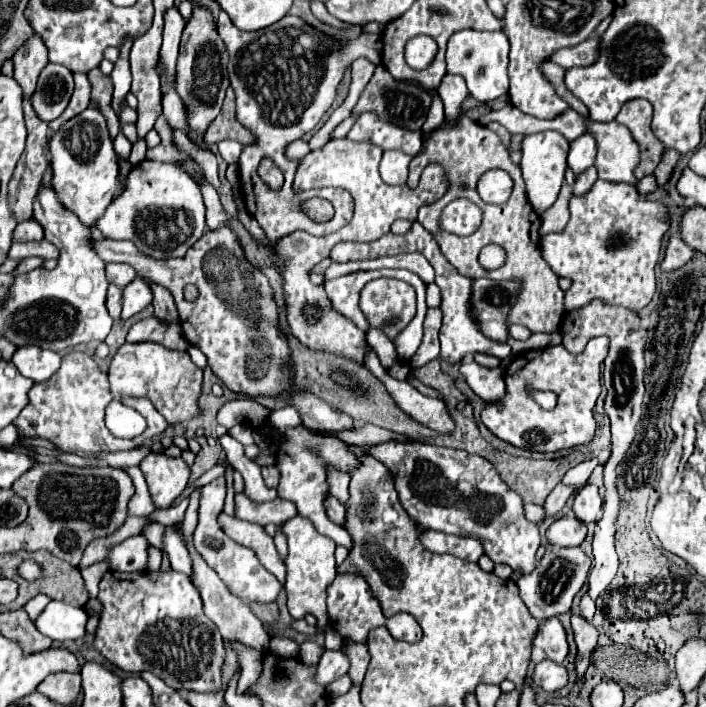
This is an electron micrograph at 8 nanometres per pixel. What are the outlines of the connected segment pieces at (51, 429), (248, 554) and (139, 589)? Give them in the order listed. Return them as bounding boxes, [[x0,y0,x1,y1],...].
[[14,354,166,458],[194,478,282,602],[94,568,226,690]]

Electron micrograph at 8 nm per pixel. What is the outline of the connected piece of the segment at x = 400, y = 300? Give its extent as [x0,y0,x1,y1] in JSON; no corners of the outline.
[359,278,416,338]

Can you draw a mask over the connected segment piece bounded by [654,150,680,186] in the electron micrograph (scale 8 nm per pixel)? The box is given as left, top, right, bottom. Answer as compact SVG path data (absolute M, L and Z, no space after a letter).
M666 150L666 152L664 152L664 156L662 156L658 168L654 170L654 176L656 176L658 186L664 186L664 184L668 182L670 174L672 174L676 162L678 162L678 158L680 158L680 154L678 154L676 150Z

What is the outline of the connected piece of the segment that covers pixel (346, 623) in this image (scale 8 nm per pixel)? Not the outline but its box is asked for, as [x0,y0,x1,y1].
[326,574,386,644]

